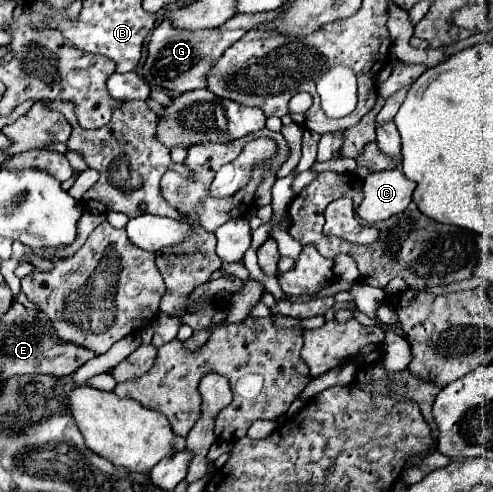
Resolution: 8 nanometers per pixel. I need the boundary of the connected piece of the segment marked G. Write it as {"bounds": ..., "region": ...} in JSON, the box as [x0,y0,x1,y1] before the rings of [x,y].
{"bounds":[142,21,244,95],"region":[[[162,21],[152,33],[148,41],[148,57],[142,67],[142,75],[146,83],[152,87],[168,89],[172,95],[182,95],[186,91],[202,89],[206,85],[208,69],[222,57],[222,53],[234,45],[244,31],[184,31],[172,27],[168,21]]]}

